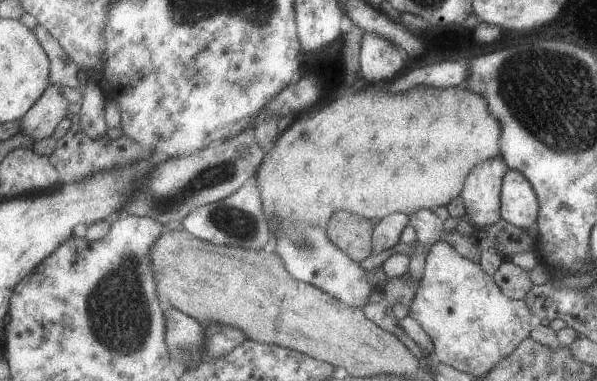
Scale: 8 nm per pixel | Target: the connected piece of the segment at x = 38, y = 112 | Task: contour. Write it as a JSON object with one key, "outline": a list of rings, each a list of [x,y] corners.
{"outline":[[[51,83],[22,119],[22,133],[30,136],[34,142],[51,137],[68,113],[69,101],[63,95],[63,86]]]}

